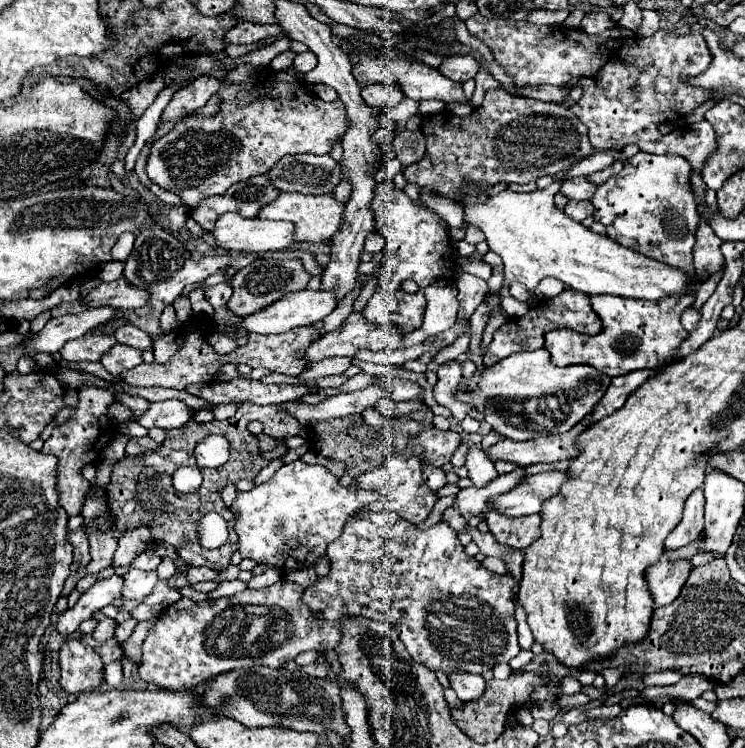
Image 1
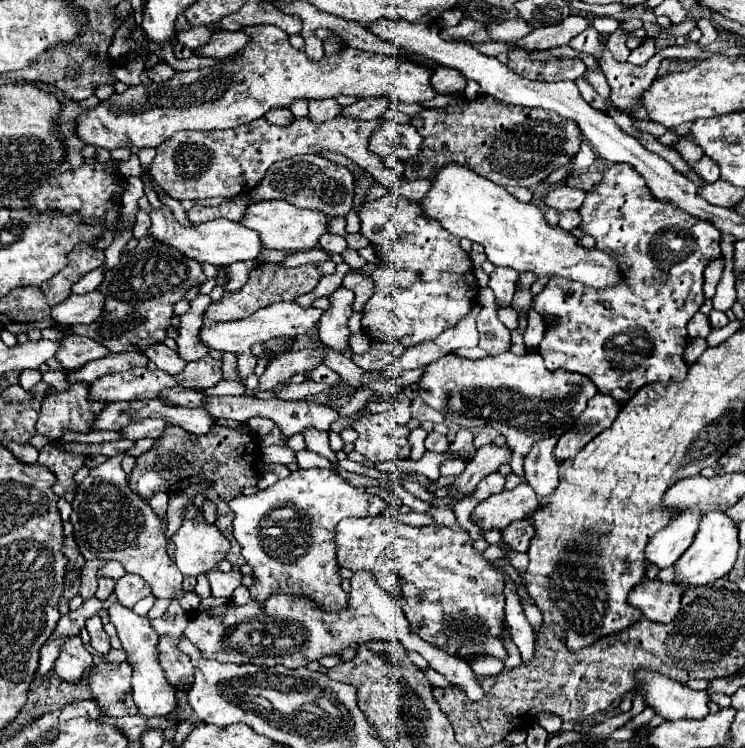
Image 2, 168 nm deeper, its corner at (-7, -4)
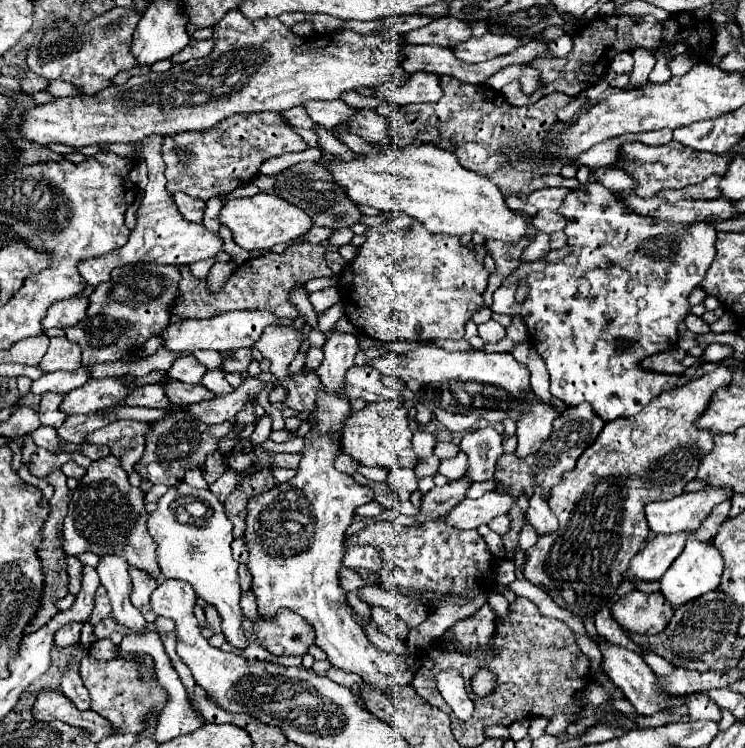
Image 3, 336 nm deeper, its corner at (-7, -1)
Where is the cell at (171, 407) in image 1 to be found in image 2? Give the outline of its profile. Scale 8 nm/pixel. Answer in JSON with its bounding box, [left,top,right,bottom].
[120,419,166,441]

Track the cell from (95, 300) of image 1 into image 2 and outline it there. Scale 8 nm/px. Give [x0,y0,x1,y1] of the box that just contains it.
[52,291,104,325]

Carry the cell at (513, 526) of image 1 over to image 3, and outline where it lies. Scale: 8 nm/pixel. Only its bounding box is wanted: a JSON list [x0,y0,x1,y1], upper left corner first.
[490,516,510,534]

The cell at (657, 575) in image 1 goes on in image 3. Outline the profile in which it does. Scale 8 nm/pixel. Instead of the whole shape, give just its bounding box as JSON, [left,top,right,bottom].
[612,590,674,634]

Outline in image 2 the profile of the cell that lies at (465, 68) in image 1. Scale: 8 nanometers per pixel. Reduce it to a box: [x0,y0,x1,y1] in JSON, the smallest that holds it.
[434,67,466,93]

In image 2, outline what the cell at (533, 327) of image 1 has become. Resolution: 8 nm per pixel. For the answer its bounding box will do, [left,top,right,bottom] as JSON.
[476,287,512,355]

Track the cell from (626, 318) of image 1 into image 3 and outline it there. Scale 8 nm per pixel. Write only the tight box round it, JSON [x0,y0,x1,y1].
[492,182,716,422]

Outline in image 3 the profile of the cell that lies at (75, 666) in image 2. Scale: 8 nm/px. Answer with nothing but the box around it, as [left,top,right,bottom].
[54,622,82,648]

